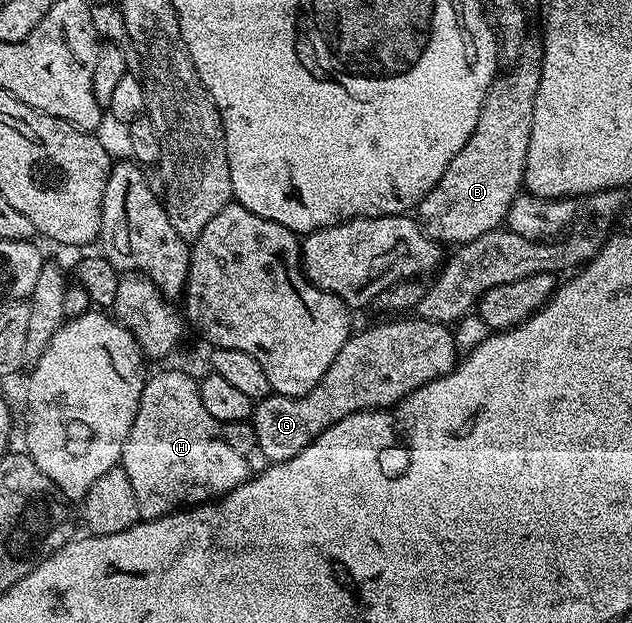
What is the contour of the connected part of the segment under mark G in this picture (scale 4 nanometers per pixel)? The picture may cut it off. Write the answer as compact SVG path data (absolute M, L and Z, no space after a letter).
M393 318L390 324L379 324L369 328L366 332L350 335L349 341L335 354L335 362L323 374L323 378L313 387L306 396L278 396L269 395L265 400L256 401L251 423L257 439L257 452L266 456L269 464L282 464L288 460L297 459L305 447L319 434L323 434L335 422L345 420L356 412L365 412L365 404L373 404L377 400L377 364L381 368L409 368L413 372L413 380L422 380L430 384L440 376L452 372L459 363L459 349L454 340L454 333L446 325L436 324L434 320L420 318Z

